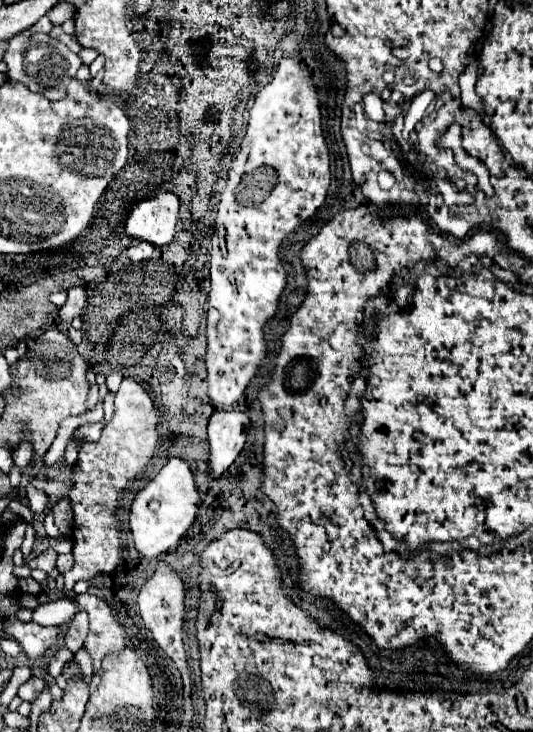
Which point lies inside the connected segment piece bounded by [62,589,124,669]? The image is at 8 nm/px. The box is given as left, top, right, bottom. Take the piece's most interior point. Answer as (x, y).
(105, 636)

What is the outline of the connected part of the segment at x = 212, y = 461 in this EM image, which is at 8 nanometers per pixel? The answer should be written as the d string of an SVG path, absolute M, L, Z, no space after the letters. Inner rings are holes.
M216 411L208 423L208 473L218 479L240 455L246 443L246 427L250 419L242 411Z

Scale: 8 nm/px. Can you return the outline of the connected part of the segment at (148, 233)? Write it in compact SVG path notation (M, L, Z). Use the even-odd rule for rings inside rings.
M156 193L146 197L130 209L124 233L134 239L152 243L154 247L164 247L174 239L178 223L178 197L174 193Z

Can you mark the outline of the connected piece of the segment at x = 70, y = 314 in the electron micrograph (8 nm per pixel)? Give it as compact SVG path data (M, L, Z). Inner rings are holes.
M72 287L72 289L68 289L68 299L60 307L62 329L68 329L72 325L72 319L82 315L84 307L86 307L86 289L84 287Z

